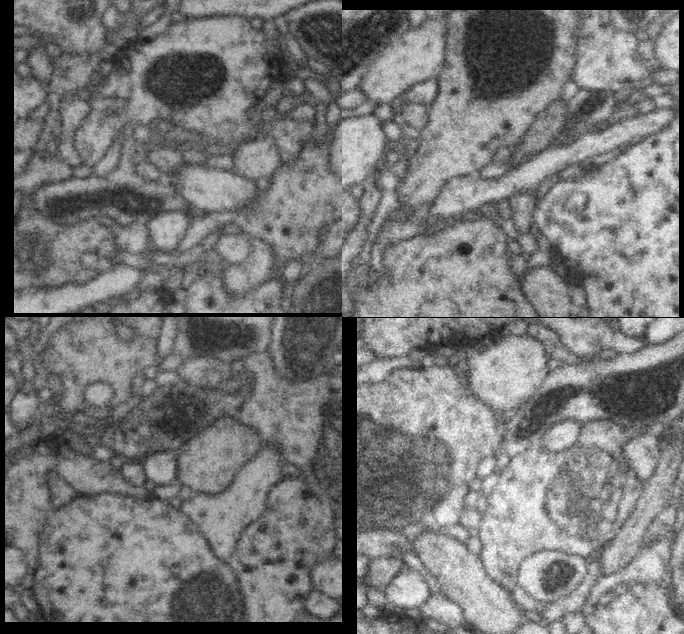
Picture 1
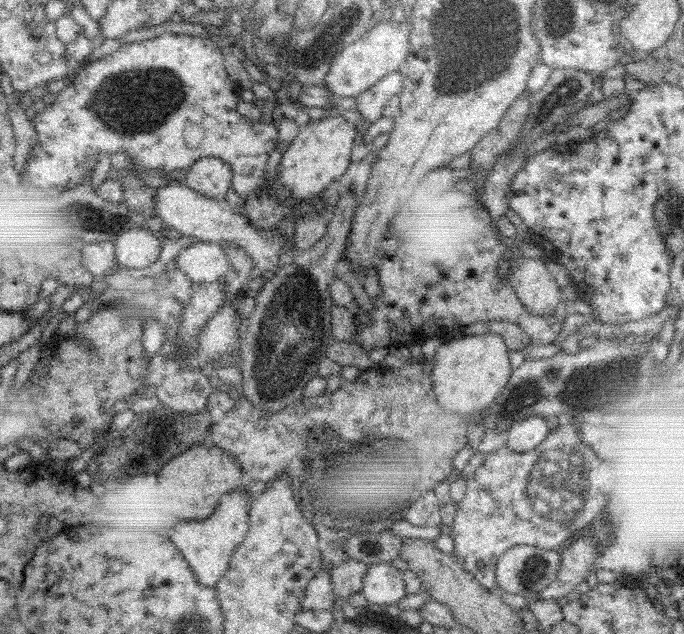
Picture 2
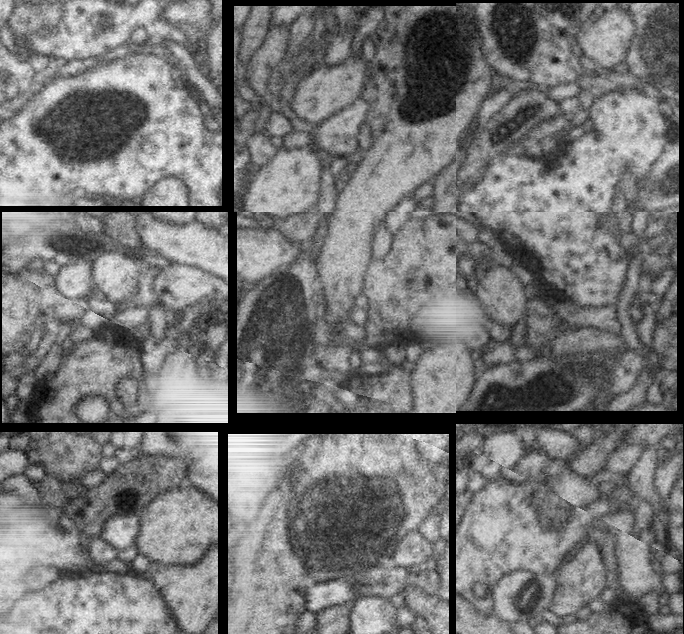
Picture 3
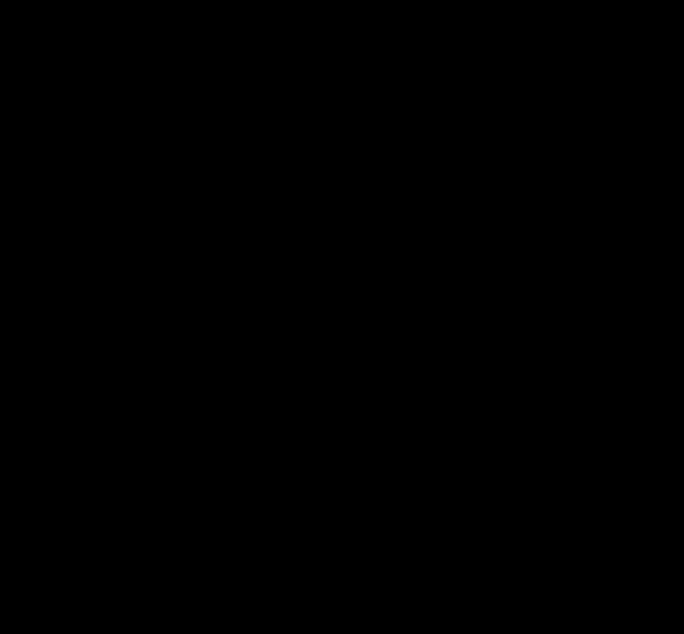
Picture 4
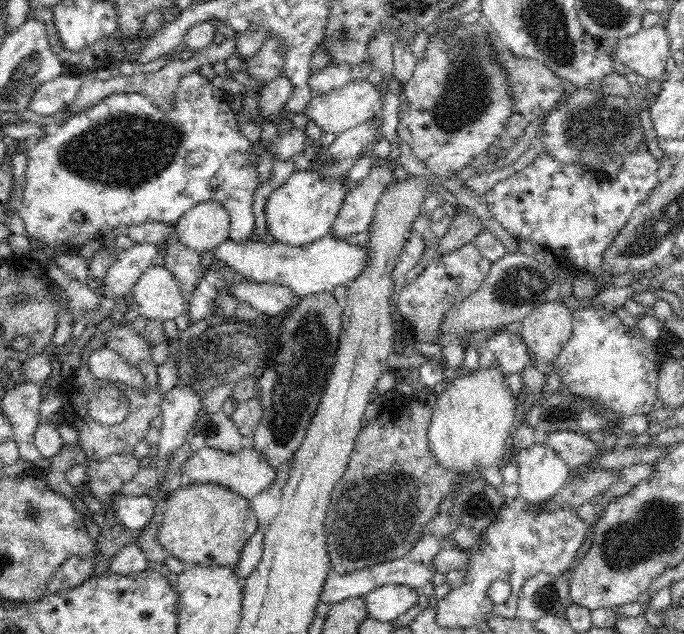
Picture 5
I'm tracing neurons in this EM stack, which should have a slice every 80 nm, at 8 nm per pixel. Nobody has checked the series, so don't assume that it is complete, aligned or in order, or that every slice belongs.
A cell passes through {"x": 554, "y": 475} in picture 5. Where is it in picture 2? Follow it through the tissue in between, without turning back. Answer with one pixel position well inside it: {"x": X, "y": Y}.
{"x": 526, "y": 436}

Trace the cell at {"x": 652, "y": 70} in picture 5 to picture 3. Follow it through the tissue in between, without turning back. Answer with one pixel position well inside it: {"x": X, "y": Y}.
{"x": 607, "y": 42}

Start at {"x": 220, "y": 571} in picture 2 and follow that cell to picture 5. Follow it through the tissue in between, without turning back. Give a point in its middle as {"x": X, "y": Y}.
{"x": 211, "y": 600}

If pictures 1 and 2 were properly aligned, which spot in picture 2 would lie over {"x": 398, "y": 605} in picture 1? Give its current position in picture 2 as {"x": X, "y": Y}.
{"x": 379, "y": 604}

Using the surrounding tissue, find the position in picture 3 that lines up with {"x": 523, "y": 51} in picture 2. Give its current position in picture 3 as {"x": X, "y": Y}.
{"x": 485, "y": 66}

